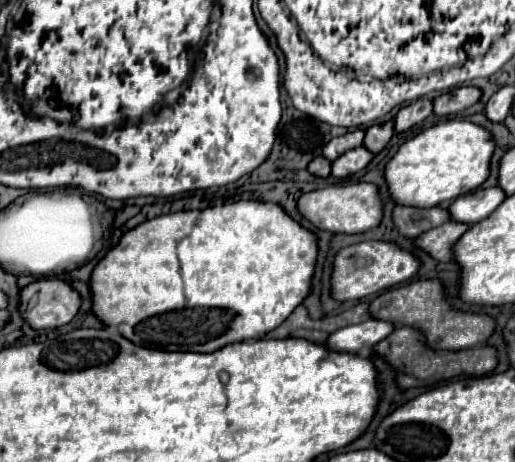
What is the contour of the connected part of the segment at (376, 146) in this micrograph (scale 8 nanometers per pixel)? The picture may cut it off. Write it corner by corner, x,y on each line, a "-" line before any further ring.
385,121
381,125
371,125
365,129
365,141
363,147
371,153
379,153
393,135
393,121

